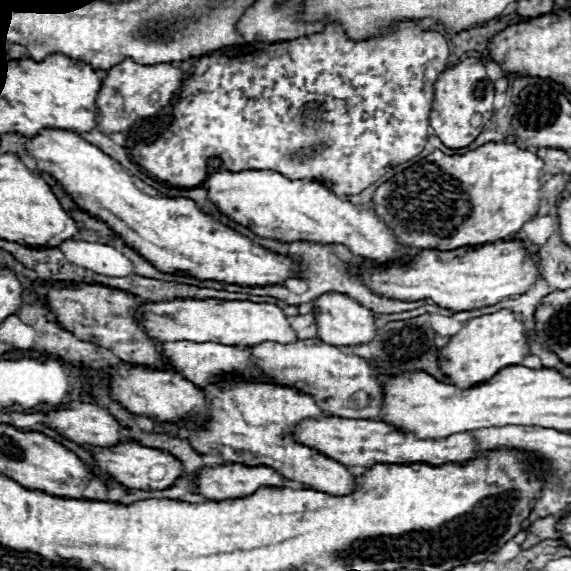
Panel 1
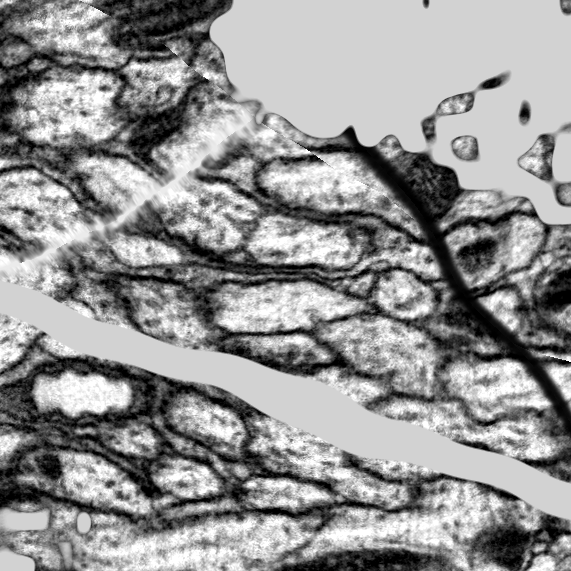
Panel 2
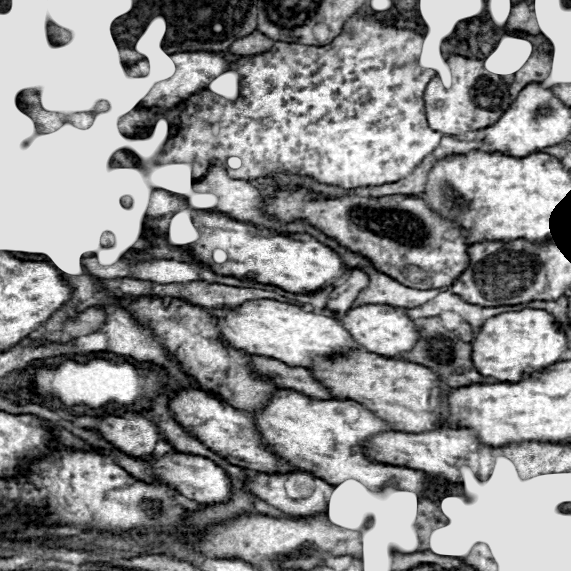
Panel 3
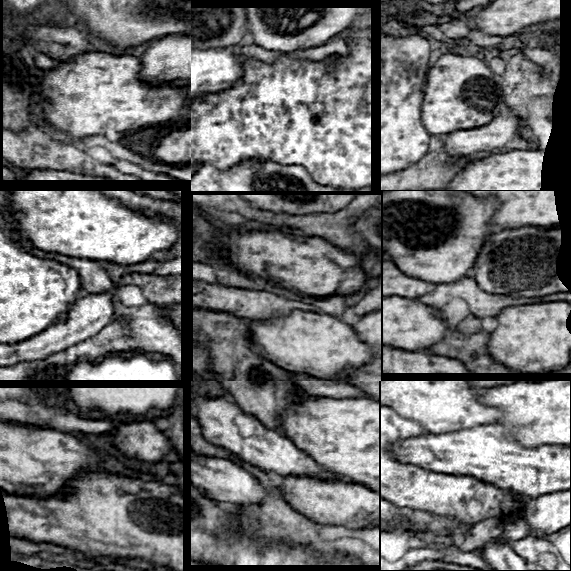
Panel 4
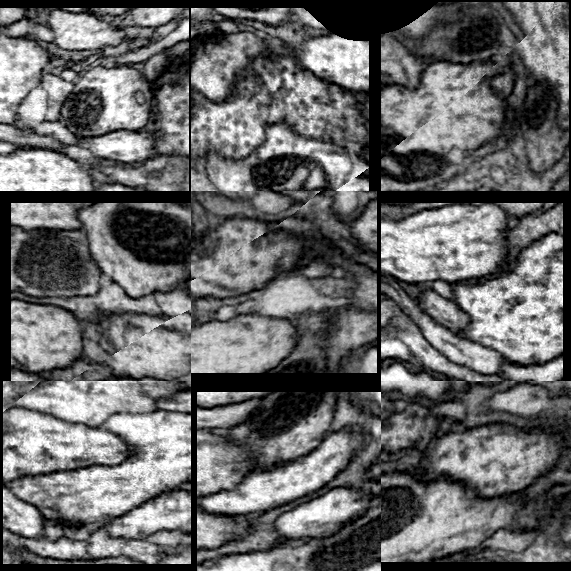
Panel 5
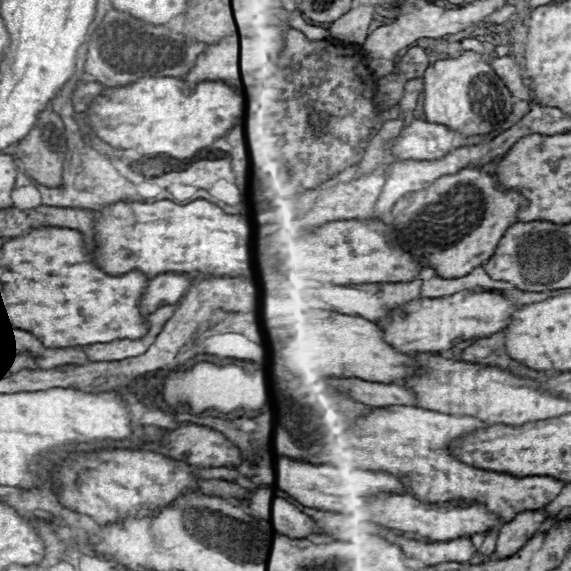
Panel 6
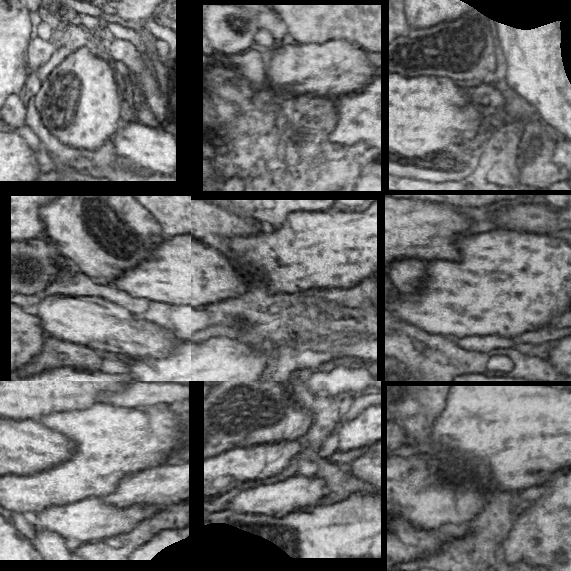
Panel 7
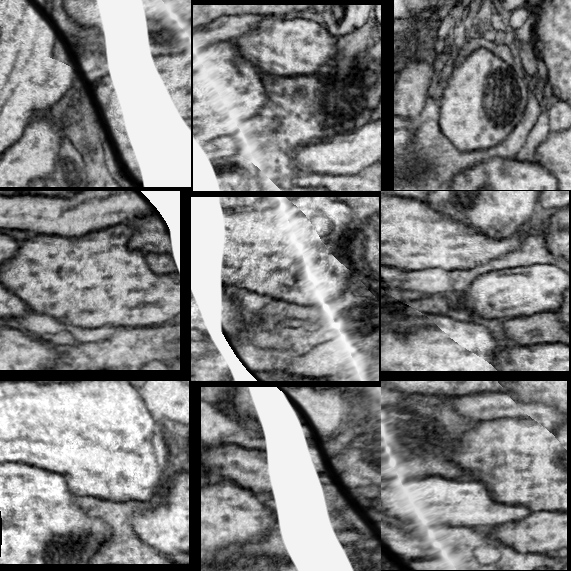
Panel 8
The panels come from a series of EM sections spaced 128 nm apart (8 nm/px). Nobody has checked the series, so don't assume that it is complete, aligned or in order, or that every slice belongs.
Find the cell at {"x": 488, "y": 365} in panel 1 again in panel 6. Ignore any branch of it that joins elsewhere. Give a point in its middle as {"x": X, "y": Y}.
{"x": 563, "y": 334}

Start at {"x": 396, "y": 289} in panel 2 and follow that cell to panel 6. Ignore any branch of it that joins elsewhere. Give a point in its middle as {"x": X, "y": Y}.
{"x": 432, "y": 325}

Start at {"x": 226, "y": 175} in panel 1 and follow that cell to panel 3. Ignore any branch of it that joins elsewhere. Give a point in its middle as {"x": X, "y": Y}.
{"x": 403, "y": 237}

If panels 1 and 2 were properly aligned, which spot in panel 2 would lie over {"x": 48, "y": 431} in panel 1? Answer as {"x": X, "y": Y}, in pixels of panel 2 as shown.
{"x": 74, "y": 442}

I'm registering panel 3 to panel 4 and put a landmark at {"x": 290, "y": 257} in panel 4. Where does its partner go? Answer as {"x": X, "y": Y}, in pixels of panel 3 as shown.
{"x": 288, "y": 253}

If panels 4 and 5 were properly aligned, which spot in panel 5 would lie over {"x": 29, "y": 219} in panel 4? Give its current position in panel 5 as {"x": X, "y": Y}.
{"x": 525, "y": 239}

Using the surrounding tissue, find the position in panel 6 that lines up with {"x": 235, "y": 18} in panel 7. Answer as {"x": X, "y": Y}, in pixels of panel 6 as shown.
{"x": 331, "y": 0}

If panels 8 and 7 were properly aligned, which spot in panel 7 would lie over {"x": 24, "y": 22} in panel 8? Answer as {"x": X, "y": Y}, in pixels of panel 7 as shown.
{"x": 528, "y": 36}

